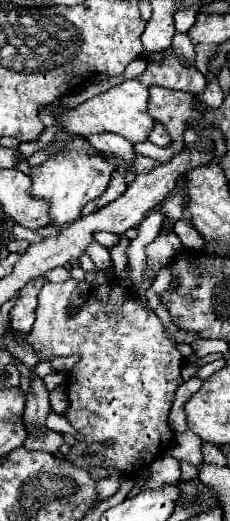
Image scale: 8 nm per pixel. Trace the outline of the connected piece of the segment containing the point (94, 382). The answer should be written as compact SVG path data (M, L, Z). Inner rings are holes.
M70 278L66 282L46 282L36 308L36 322L28 334L28 344L40 358L46 356L80 356L76 366L70 370L70 378L78 388L68 388L70 406L66 408L68 422L86 436L86 444L76 444L72 450L96 450L90 466L112 466L122 474L136 472L144 464L152 464L156 454L166 450L174 438L168 426L168 414L174 402L174 392L182 384L182 354L176 350L176 340L168 338L166 326L148 310L142 302L130 302L130 290L122 288L120 282L112 280L110 286L98 286L98 302L84 302L72 310L72 294L78 280ZM106 440L114 444L110 448L96 446Z

